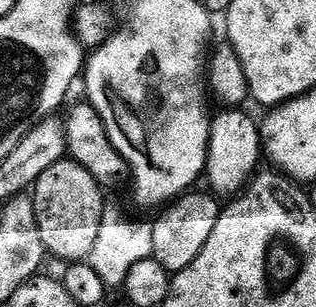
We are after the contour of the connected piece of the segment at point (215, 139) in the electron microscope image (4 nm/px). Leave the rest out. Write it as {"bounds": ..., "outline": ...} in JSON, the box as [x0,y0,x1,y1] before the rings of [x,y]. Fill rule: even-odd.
{"bounds":[203,107,263,199],"outline":[[[225,107],[220,110],[218,117],[216,114],[209,122],[209,146],[203,177],[206,182],[209,180],[208,188],[218,198],[229,199],[240,193],[258,170],[257,164],[263,161],[261,130],[258,122],[253,122],[245,111],[241,107]]]}

